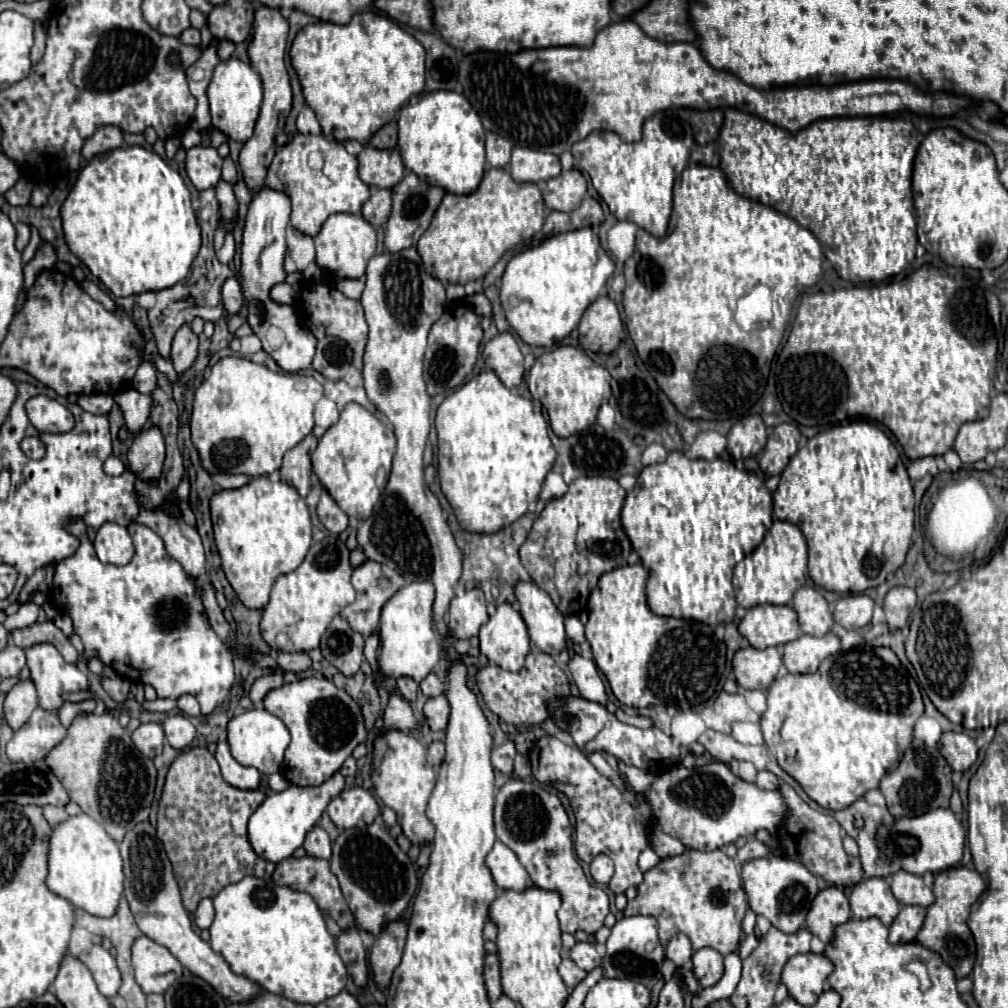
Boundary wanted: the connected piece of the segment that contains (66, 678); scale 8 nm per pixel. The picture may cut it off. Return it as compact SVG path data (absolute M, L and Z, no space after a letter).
M38 643L32 645L30 649L26 649L26 657L28 657L28 667L30 667L30 675L36 683L38 689L38 705L46 711L54 711L58 713L58 709L66 703L62 699L64 693L72 693L72 691L84 691L90 689L90 681L88 675L84 671L80 671L76 665L70 665L62 659L60 651L52 645L52 643Z

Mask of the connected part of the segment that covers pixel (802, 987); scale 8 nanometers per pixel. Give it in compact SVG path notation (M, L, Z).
M804 953L786 961L780 981L786 985L788 995L794 1001L802 1003L804 1007L812 1007L824 991L824 983L832 971L834 965L824 955Z

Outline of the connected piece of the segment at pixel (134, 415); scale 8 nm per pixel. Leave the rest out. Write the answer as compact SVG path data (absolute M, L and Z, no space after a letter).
M126 389L114 395L114 401L120 405L124 413L126 427L132 433L140 433L140 429L148 423L148 415L152 409L152 395L142 395L134 389Z

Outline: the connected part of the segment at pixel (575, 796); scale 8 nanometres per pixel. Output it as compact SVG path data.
M544 737L538 741L538 765L534 767L534 777L540 783L552 783L558 791L562 791L572 805L576 815L576 853L582 861L590 863L598 853L612 857L616 865L616 873L612 875L608 887L618 895L628 887L636 887L642 883L642 873L636 865L642 849L648 847L648 837L644 827L650 825L650 805L646 797L640 801L640 807L632 807L622 801L622 793L596 771L596 767L588 761L588 757L560 739Z

